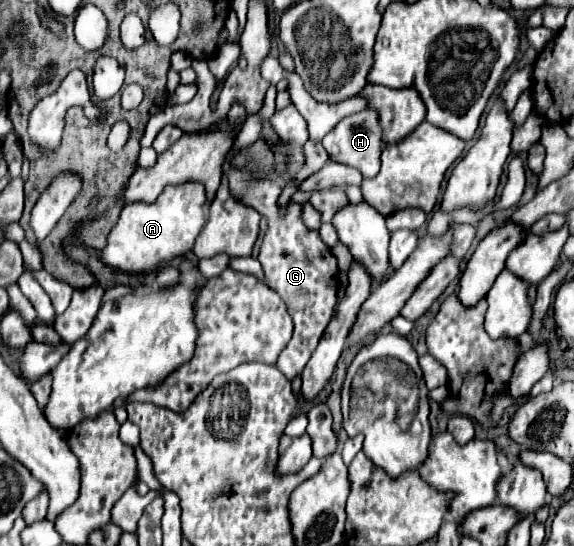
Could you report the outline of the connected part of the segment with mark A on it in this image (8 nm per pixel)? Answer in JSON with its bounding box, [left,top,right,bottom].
[98,182,206,274]

